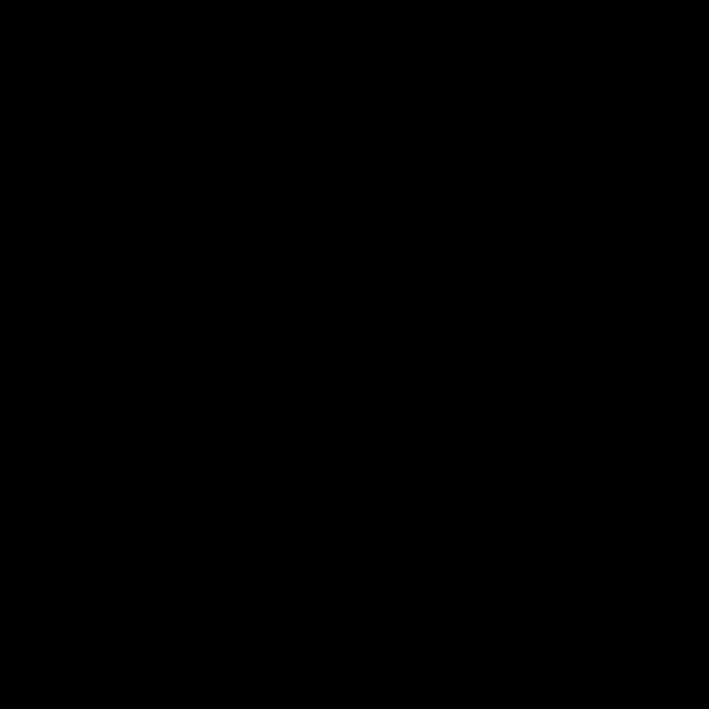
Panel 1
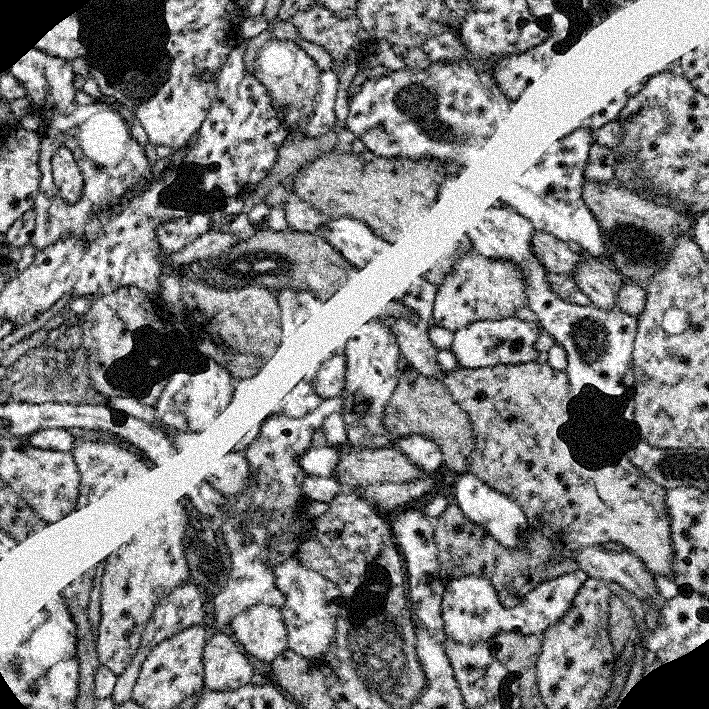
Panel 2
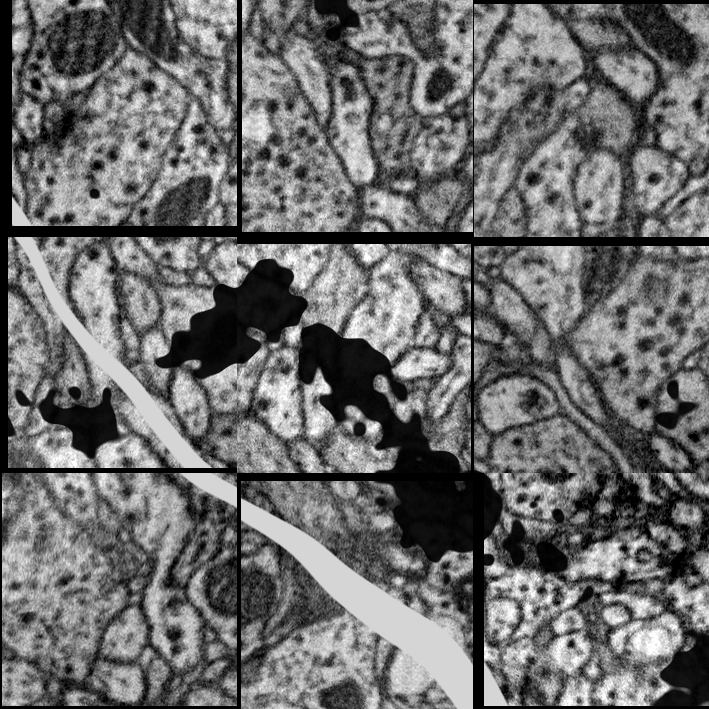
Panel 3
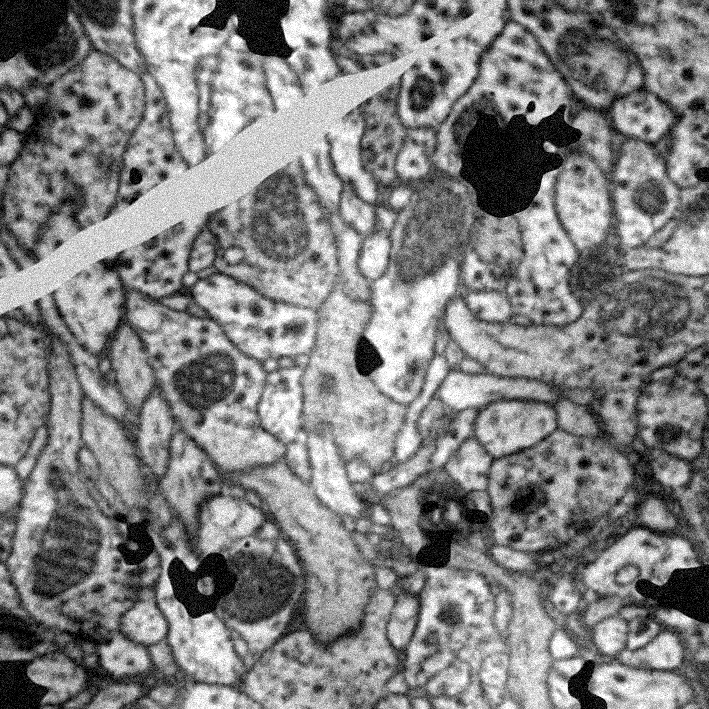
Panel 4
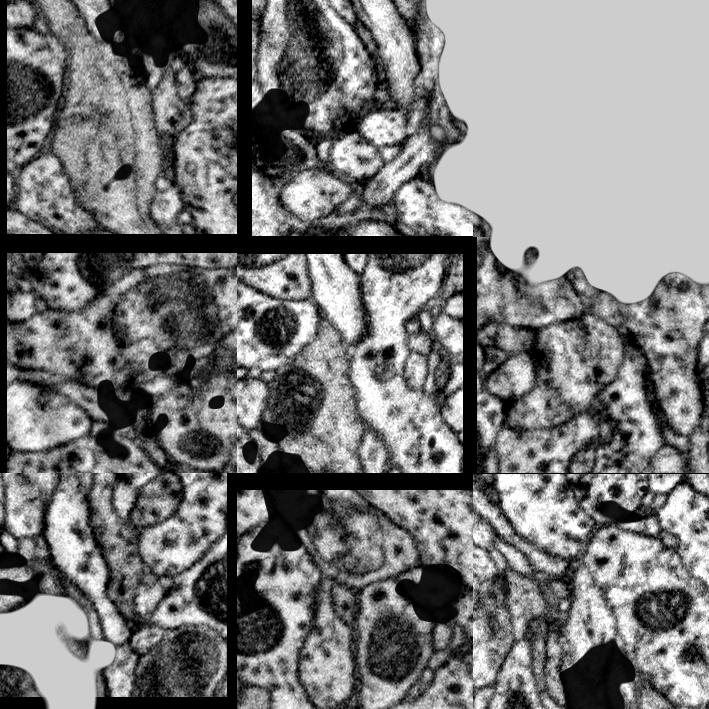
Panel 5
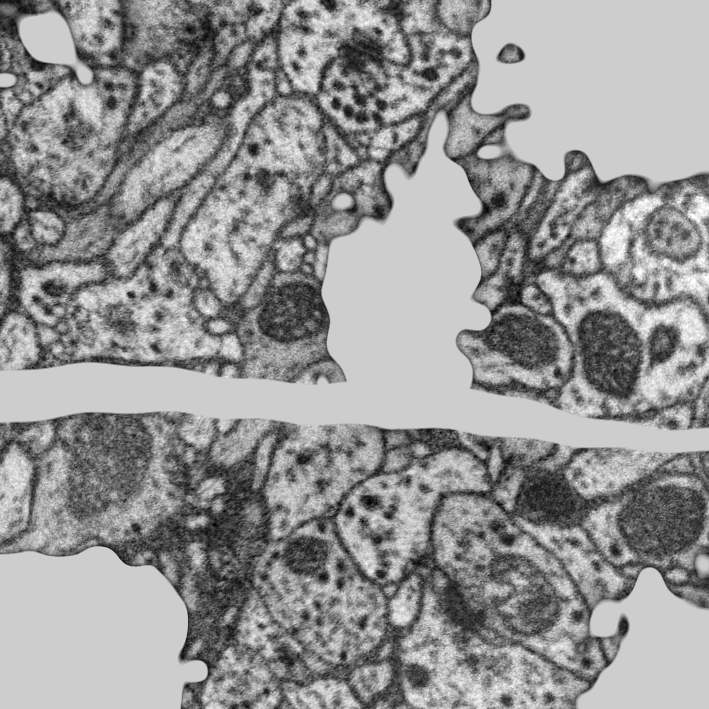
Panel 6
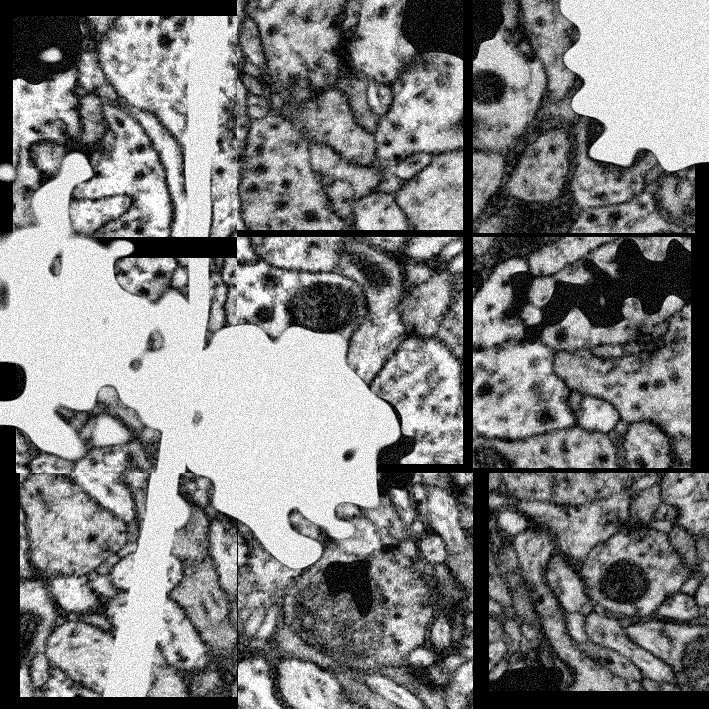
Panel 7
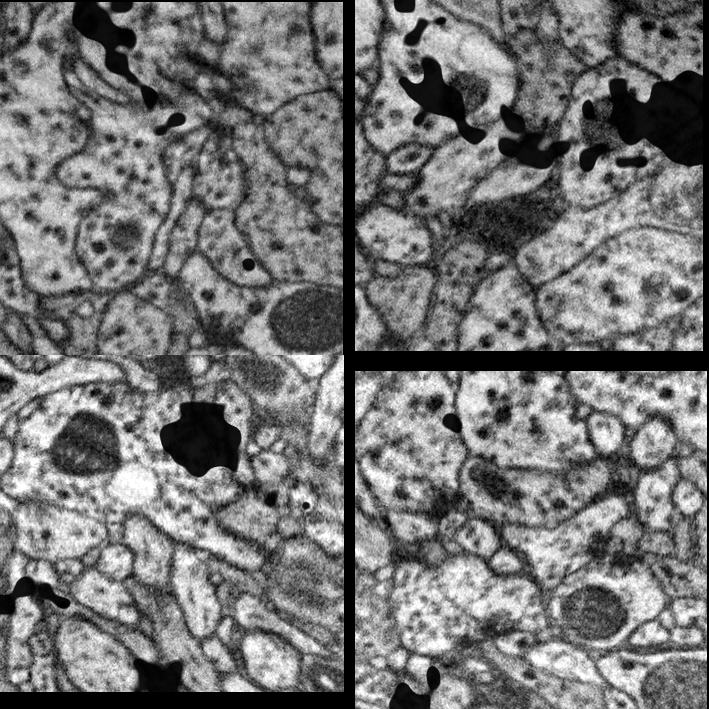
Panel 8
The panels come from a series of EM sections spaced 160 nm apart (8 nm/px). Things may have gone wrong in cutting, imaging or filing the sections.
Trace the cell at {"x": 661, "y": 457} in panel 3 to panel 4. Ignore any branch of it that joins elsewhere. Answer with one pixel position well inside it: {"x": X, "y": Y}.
{"x": 672, "y": 472}

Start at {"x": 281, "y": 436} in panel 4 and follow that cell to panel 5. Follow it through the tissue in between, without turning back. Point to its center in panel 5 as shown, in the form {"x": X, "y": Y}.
{"x": 250, "y": 399}

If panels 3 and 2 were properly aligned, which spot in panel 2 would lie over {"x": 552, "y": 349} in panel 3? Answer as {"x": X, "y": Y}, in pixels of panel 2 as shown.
{"x": 216, "y": 478}

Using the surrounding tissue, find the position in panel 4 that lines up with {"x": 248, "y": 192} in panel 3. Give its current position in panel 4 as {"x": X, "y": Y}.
{"x": 243, "y": 227}

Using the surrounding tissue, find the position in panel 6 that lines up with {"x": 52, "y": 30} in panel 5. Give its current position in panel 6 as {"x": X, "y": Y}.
{"x": 188, "y": 333}

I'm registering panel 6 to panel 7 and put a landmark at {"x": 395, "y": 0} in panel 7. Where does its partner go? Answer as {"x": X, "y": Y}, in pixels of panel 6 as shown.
{"x": 689, "y": 211}

